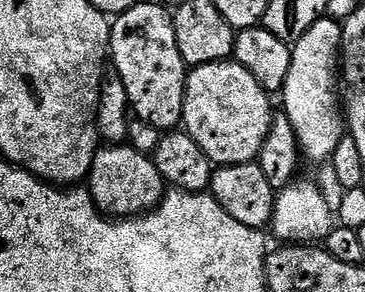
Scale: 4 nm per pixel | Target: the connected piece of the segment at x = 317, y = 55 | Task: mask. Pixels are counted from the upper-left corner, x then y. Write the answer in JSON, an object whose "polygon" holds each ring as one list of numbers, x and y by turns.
{"polygon":[[331,16,318,18,306,32,292,45,290,73,286,75,286,83,282,90,284,105,282,112,288,116,294,129,294,135,300,144,301,154,312,161,327,162,331,158,334,147,338,147,340,138,345,136,346,121,342,116,342,101,338,96,338,66,340,64,340,30,341,22,331,21]]}

